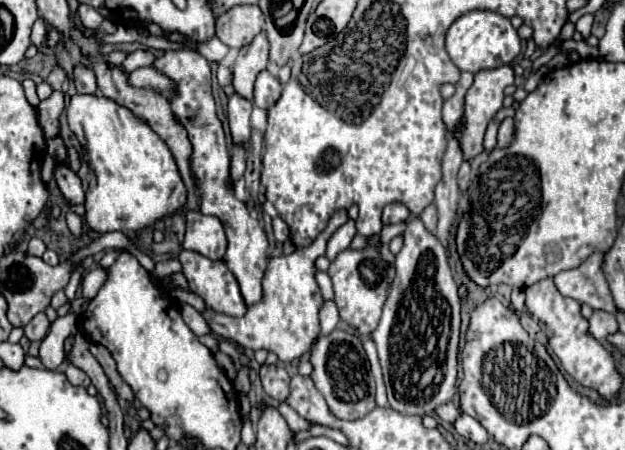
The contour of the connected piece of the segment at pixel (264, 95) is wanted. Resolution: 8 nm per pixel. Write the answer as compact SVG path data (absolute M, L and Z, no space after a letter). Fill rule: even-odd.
M263 71L259 75L259 79L255 81L255 97L253 97L253 105L261 107L261 109L271 109L277 99L281 95L281 83L275 75L271 75L269 71Z

